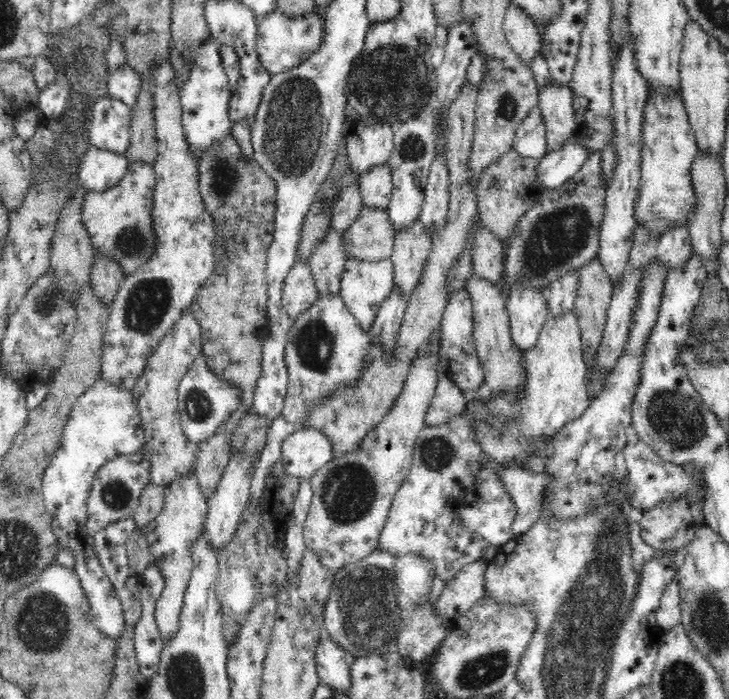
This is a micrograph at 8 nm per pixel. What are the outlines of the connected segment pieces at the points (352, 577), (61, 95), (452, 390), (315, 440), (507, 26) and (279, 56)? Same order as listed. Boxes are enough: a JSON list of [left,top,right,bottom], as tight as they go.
[[323,550,404,659],[36,72,68,120],[425,372,468,426],[280,428,334,479],[503,2,541,65],[255,8,325,75]]

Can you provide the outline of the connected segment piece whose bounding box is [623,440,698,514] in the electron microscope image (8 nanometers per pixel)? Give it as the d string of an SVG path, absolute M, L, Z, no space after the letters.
M639 440L634 445L626 443L623 451L626 461L626 474L623 480L625 498L629 500L633 509L644 514L664 500L690 498L690 496L698 494L698 487L694 483L692 473L687 473L684 467L664 461L645 442Z

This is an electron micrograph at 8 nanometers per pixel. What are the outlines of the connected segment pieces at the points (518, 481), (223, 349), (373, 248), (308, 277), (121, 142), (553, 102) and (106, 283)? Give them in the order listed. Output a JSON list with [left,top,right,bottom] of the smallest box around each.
[[495,466,551,530],[189,135,276,498],[342,207,395,262],[281,257,318,322],[90,96,131,154],[538,81,576,151],[89,252,125,308]]

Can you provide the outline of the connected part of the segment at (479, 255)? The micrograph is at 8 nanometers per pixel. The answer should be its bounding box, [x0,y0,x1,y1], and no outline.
[471,225,506,285]

